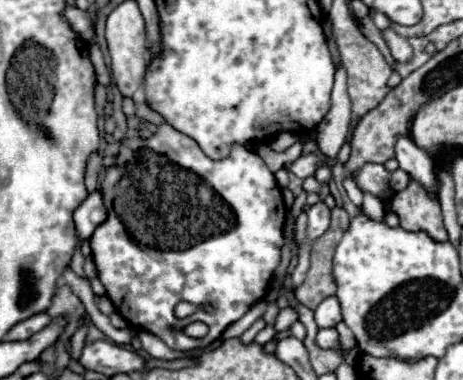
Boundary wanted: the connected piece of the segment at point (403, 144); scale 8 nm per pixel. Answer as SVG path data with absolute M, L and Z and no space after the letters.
M400 135L394 149L400 169L404 169L412 179L420 181L428 191L436 191L436 173L432 159L420 147L416 147L408 135Z

